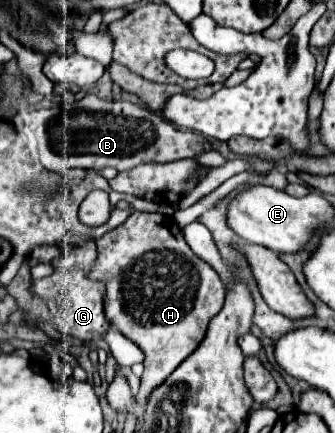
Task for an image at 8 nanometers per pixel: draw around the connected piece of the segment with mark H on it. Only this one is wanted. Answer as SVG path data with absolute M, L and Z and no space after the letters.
M131 212L127 222L113 232L107 232L107 236L97 242L97 250L99 258L91 270L91 278L103 280L107 286L107 318L119 328L121 334L131 338L145 352L145 372L141 376L137 402L147 406L151 392L161 386L203 340L209 320L223 308L225 288L219 274L207 262L195 256L175 220L165 214Z

